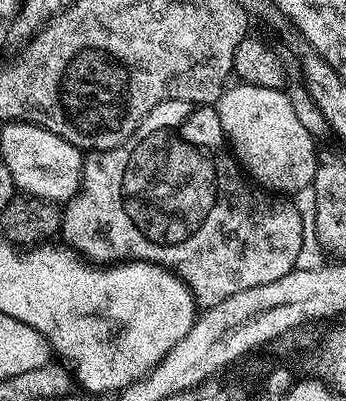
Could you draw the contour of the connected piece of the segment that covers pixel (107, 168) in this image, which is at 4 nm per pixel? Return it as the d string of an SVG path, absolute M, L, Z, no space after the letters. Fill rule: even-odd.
M166 99L139 122L139 128L124 143L108 151L88 154L84 158L79 191L72 199L67 200L61 211L61 239L71 251L95 265L115 265L120 261L155 263L171 271L191 290L196 308L206 309L213 305L221 305L221 301L225 301L225 297L233 297L233 293L254 289L256 285L269 285L269 281L277 281L277 277L285 277L296 270L296 261L301 250L302 213L295 208L294 202L290 198L268 193L255 185L247 187L246 182L248 183L248 180L244 172L227 146L218 110L211 105L196 105L180 99Z

